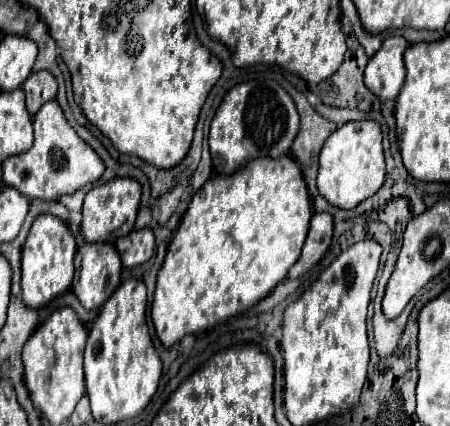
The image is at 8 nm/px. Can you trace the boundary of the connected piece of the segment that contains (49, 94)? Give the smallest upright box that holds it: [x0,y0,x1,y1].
[21,71,57,115]

